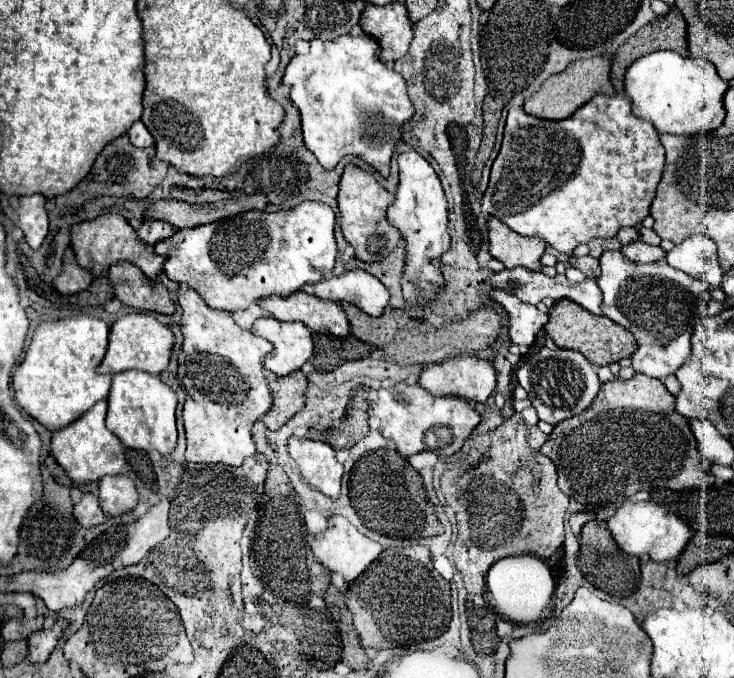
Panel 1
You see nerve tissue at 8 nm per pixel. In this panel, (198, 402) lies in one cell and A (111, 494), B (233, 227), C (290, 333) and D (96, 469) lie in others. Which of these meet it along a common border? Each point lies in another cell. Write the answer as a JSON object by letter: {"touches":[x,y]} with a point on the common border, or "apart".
{"A":"apart","B":{"touches":[205,301]},"C":{"touches":[268,352]},"D":"apart"}

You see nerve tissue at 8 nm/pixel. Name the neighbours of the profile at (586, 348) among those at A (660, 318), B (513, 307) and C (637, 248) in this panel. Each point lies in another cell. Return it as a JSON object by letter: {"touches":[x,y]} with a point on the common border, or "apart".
{"A":{"touches":[625,328]},"B":{"touches":[547,321]},"C":"apart"}

